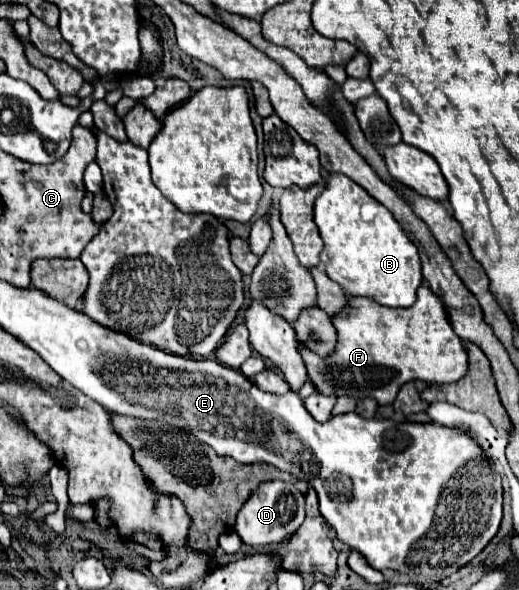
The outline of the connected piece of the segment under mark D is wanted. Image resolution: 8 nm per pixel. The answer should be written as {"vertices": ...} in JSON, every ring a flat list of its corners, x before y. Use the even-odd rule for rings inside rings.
{"vertices":[[274,480,262,482,262,486,258,486,258,490,254,490,254,494,246,500,242,510,238,512,234,532,242,536,244,544,266,546,284,542,300,528,302,522,304,522,304,494,288,482]]}

